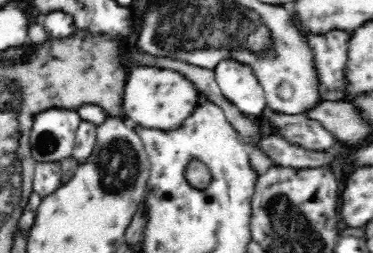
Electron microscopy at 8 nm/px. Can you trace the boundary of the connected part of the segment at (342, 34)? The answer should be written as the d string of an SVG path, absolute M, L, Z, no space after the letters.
M299 20L297 27L306 34L309 47L315 53L316 67L320 80L320 91L325 101L343 101L343 68L348 60L348 43L351 35L347 31L331 31L322 35L312 35L304 30Z

